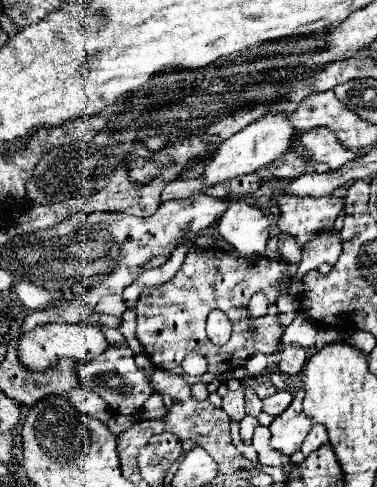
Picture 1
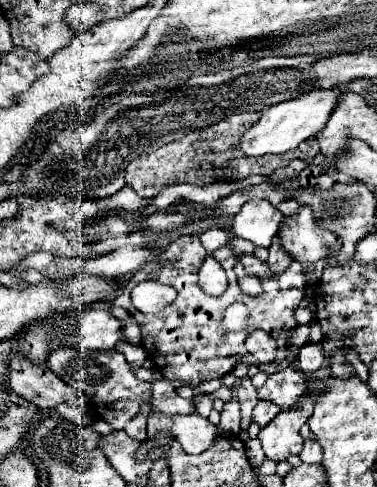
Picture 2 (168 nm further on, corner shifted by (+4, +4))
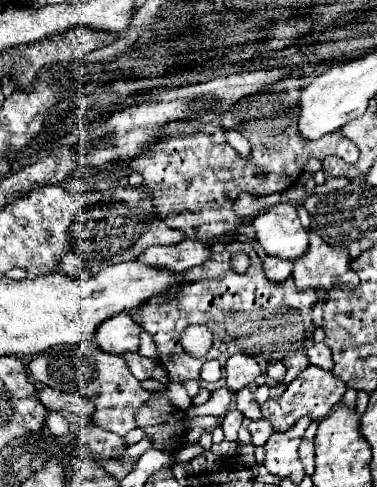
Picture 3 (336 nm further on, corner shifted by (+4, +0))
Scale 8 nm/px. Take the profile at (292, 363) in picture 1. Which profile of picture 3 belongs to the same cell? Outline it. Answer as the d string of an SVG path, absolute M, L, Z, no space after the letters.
M312 344L310 348L308 348L308 358L310 358L310 362L314 364L314 366L320 366L320 368L324 368L324 370L332 370L332 366L334 366L334 362L332 362L332 352L330 352L330 348L326 346L326 344Z

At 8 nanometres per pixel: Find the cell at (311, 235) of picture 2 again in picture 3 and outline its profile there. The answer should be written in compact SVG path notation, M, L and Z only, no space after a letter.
M310 232L310 244L312 248L308 248L308 256L304 256L304 260L294 260L292 278L300 292L318 288L332 290L336 284L344 290L354 290L360 284L356 272L350 268L352 258L346 248L330 246L314 232Z

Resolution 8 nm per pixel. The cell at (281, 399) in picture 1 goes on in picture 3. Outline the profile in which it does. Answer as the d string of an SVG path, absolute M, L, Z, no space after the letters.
M264 418L258 420L258 422L252 422L248 426L248 430L250 430L250 436L252 436L252 444L254 446L264 446L266 440L272 436L272 428L268 428L268 422Z

